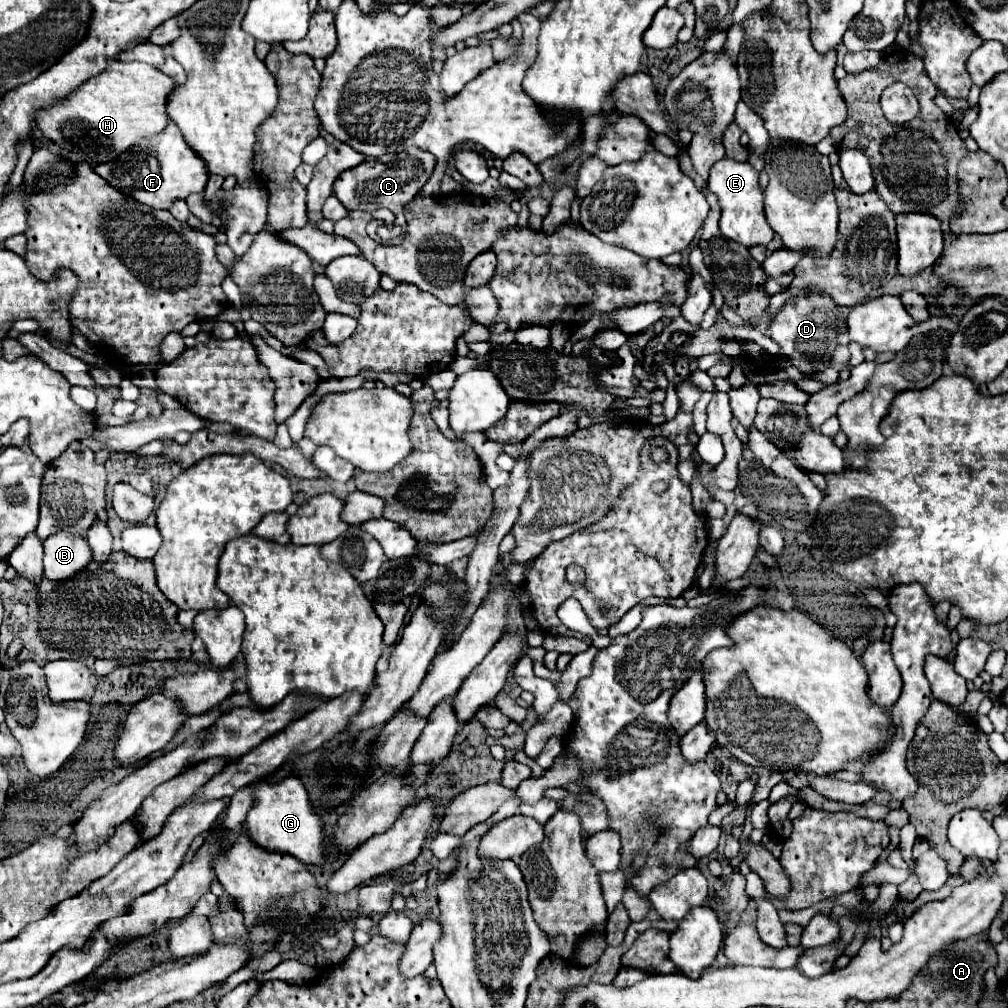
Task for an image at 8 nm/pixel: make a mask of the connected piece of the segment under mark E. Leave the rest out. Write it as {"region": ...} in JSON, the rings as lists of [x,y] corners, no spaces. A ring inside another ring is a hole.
{"region":[[[732,158],[718,160],[710,170],[708,190],[714,192],[720,200],[720,232],[724,238],[736,240],[748,248],[768,244],[774,238],[774,232],[764,218],[764,192],[758,186],[758,172],[748,162],[736,162]]]}

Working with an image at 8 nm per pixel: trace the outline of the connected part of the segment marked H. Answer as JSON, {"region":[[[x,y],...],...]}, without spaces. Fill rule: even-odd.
{"region":[[[112,58],[100,76],[84,82],[80,90],[68,94],[60,106],[36,112],[36,126],[52,144],[84,156],[92,166],[116,160],[122,152],[134,146],[144,136],[150,138],[162,132],[168,124],[166,100],[176,88],[172,78],[150,64],[122,62]]]}

